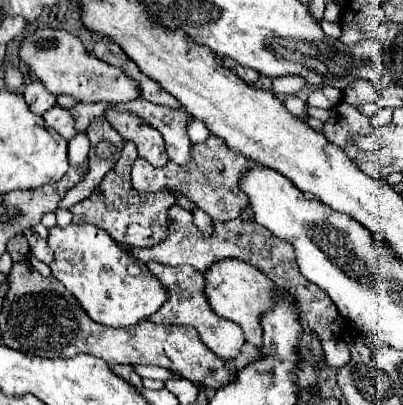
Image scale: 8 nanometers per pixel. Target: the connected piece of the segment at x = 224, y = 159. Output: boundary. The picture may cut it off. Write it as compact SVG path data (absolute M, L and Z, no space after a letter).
M209 135L203 143L191 147L191 161L187 165L175 165L169 161L165 167L155 169L143 159L133 163L131 183L139 193L157 193L157 191L175 191L191 199L199 209L203 209L215 221L237 219L241 211L247 207L247 197L237 187L237 175L251 169L251 161L247 157L231 151L219 137Z

